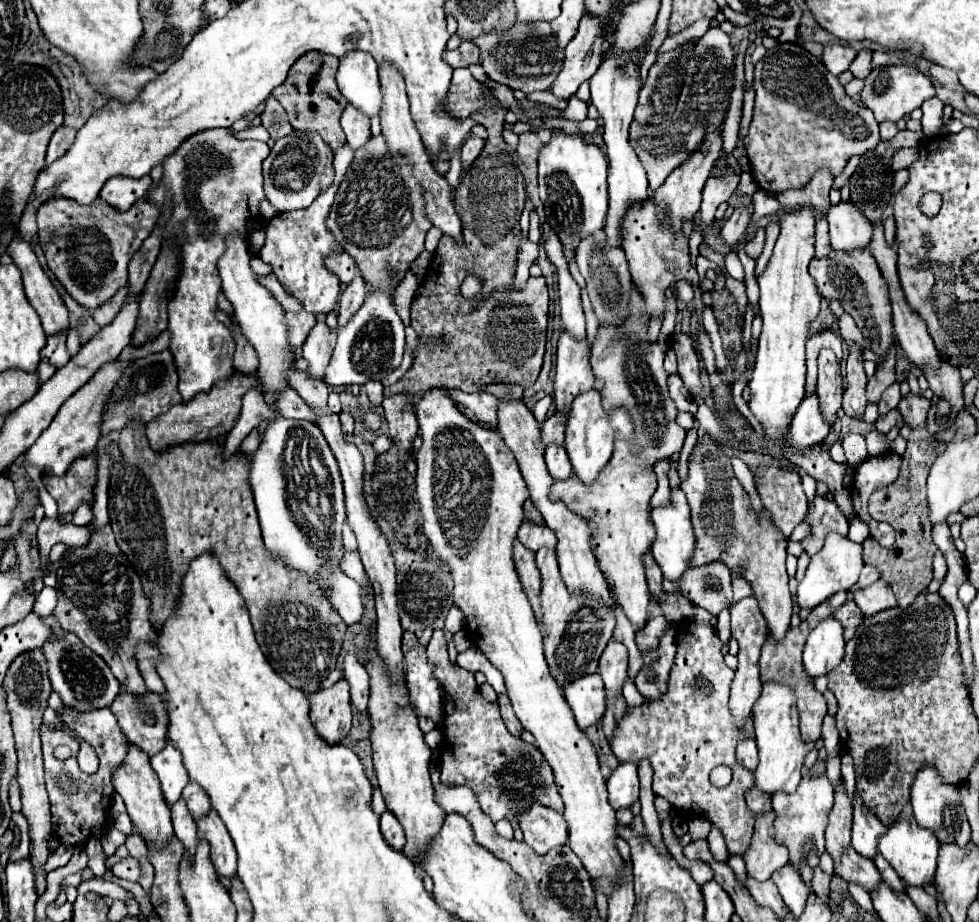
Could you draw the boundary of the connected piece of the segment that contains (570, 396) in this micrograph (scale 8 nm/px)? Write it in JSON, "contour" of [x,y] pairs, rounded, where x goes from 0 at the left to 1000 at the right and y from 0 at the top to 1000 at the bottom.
{"contour":[[[576,360],[570,369],[568,382],[568,408],[566,408],[566,436],[568,447],[576,453],[582,451],[582,440],[590,427],[597,427],[607,421],[607,408],[603,399],[603,382],[601,371],[590,373],[590,369],[582,369]]]}

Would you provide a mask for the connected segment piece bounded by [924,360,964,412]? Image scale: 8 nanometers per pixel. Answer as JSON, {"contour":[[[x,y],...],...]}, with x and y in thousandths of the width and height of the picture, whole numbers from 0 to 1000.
{"contour":[[[962,390],[962,397],[958,403],[944,403],[950,423],[956,432],[964,432],[974,447],[983,445],[983,412],[979,399],[972,399]]]}

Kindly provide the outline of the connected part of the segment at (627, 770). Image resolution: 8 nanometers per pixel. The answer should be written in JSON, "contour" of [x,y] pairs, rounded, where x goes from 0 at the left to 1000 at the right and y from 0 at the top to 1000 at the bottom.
{"contour":[[[633,829],[621,844],[621,868],[627,879],[644,876],[652,868],[650,829]]]}

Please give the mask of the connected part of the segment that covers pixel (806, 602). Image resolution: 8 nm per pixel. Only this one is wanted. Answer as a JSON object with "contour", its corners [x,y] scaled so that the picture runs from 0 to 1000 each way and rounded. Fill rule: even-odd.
{"contour":[[[848,579],[844,584],[842,594],[834,603],[829,603],[823,623],[821,623],[819,631],[815,633],[815,655],[817,655],[817,659],[829,662],[836,655],[840,655],[842,651],[846,651],[850,644],[854,644],[856,640],[868,640],[874,633],[880,614],[883,614],[880,612],[880,592],[868,588],[862,581]]]}

